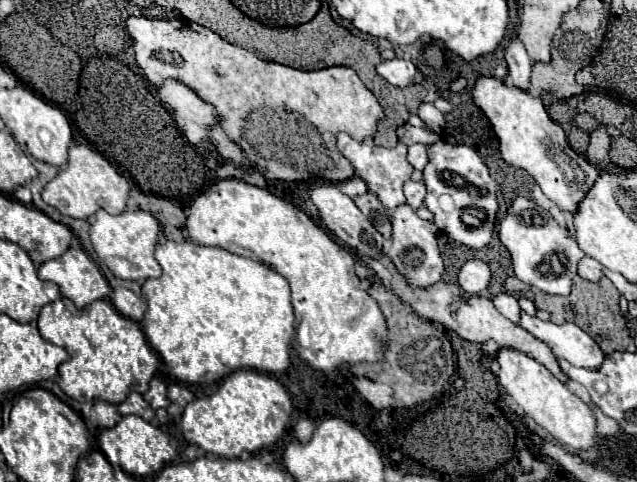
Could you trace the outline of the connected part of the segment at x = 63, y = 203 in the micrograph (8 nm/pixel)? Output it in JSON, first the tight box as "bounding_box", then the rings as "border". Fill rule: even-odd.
{"bounding_box":[43,144,131,220],"border":[[[79,144],[69,148],[69,164],[61,168],[61,172],[43,188],[43,200],[65,216],[87,220],[99,208],[107,210],[109,214],[121,214],[127,208],[129,190],[131,182],[121,176],[99,152],[95,152],[91,146]]]}

